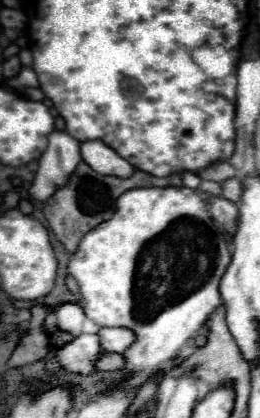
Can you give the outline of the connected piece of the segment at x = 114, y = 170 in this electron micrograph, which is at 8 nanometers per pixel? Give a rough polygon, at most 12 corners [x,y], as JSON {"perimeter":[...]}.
{"perimeter":[[99,139],[81,143],[81,157],[101,175],[129,177],[135,167]]}

